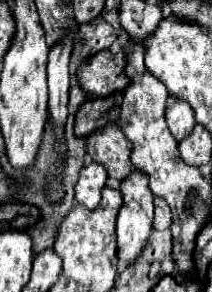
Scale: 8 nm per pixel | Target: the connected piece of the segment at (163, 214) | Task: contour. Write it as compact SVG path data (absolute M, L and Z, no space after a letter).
M154 198L154 228L156 230L166 230L172 222L172 214L168 204L162 198Z

